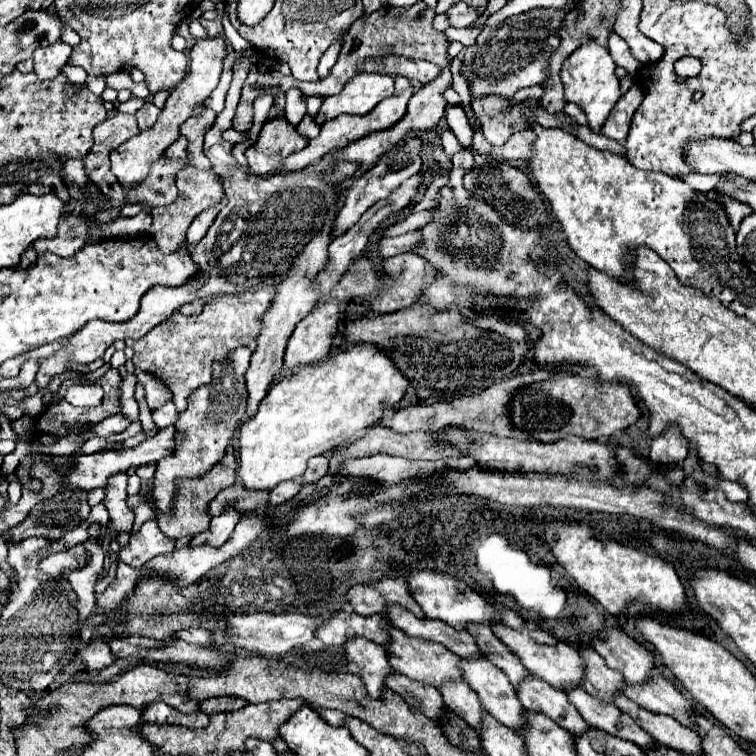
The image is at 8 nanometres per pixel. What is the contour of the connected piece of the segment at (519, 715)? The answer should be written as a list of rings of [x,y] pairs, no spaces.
[[[485,658],[461,660],[465,682],[477,692],[483,708],[509,728],[519,728],[523,720],[523,706],[505,676],[497,666]]]

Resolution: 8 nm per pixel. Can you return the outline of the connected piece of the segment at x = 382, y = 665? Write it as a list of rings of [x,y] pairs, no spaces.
[[[349,638],[349,642],[345,642],[343,648],[347,664],[355,664],[361,668],[359,678],[365,684],[367,694],[371,698],[379,698],[381,688],[385,686],[385,674],[393,672],[385,648],[365,638]]]

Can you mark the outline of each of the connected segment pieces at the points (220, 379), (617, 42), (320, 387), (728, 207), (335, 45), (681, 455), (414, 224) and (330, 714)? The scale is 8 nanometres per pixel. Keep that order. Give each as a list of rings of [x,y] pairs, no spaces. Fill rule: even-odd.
[[[239,346],[225,358],[225,362],[213,362],[213,382],[197,388],[189,396],[187,410],[181,412],[177,420],[177,448],[171,456],[157,462],[155,472],[155,488],[153,498],[157,500],[157,508],[169,512],[171,500],[175,494],[175,480],[179,478],[199,478],[209,468],[213,468],[227,452],[231,438],[239,424],[243,422],[245,404],[247,404],[247,390],[245,390],[245,370],[249,368],[251,350]]]
[[[612,32],[608,37],[608,50],[615,64],[617,66],[623,66],[629,74],[635,74],[639,70],[639,62],[635,60],[635,56],[631,54],[631,48],[629,44],[625,42],[617,33]]]
[[[353,344],[351,350],[343,350],[329,360],[303,366],[291,376],[281,378],[277,384],[271,386],[269,394],[261,400],[259,412],[247,420],[239,434],[241,434],[241,446],[239,446],[239,476],[249,490],[273,490],[279,482],[291,480],[295,476],[301,476],[307,468],[307,460],[319,454],[325,454],[337,446],[343,444],[343,440],[351,438],[353,434],[369,428],[377,418],[383,416],[387,408],[393,408],[399,404],[399,400],[405,396],[405,390],[409,386],[409,380],[397,370],[393,360],[383,352],[377,350],[373,344]]]
[[[711,192],[711,198],[717,198],[717,202],[721,202],[721,206],[725,206],[725,212],[729,214],[729,224],[735,228],[735,232],[737,232],[737,226],[739,226],[749,214],[753,214],[753,210],[749,210],[749,206],[745,206],[745,204],[741,204],[741,202],[733,202],[733,198],[725,198],[723,194]]]
[[[343,38],[333,41],[327,51],[322,55],[317,67],[318,76],[320,79],[327,77],[337,61],[339,52],[343,45]]]
[[[669,426],[661,438],[655,438],[651,442],[651,460],[657,464],[679,464],[687,458],[689,442],[681,438],[681,430],[677,426]]]
[[[413,212],[403,222],[387,228],[383,232],[383,236],[399,236],[399,234],[405,234],[405,232],[411,232],[411,230],[419,230],[429,222],[431,222],[431,212]]]
[[[313,706],[331,726],[341,726],[343,724],[343,720],[345,720],[345,714],[343,712],[339,712],[339,710],[321,710],[321,708],[317,708],[317,706]]]

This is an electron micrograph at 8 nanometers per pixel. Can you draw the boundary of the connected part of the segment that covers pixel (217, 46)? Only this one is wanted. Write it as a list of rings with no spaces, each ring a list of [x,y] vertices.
[[[219,34],[215,38],[197,40],[189,52],[189,60],[191,60],[189,74],[185,76],[185,82],[181,82],[181,86],[177,86],[177,90],[171,92],[157,122],[149,130],[141,132],[139,136],[129,138],[123,146],[119,146],[117,150],[111,152],[111,170],[125,188],[137,186],[139,182],[143,182],[145,174],[149,174],[151,164],[155,160],[159,160],[161,154],[165,152],[165,148],[179,138],[179,126],[191,116],[195,104],[201,104],[215,90],[215,86],[219,82],[219,74],[223,70],[225,56],[227,56],[227,40],[223,34]]]

